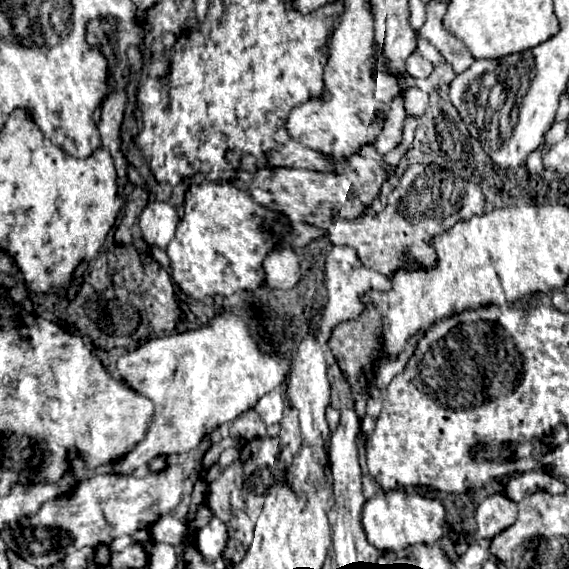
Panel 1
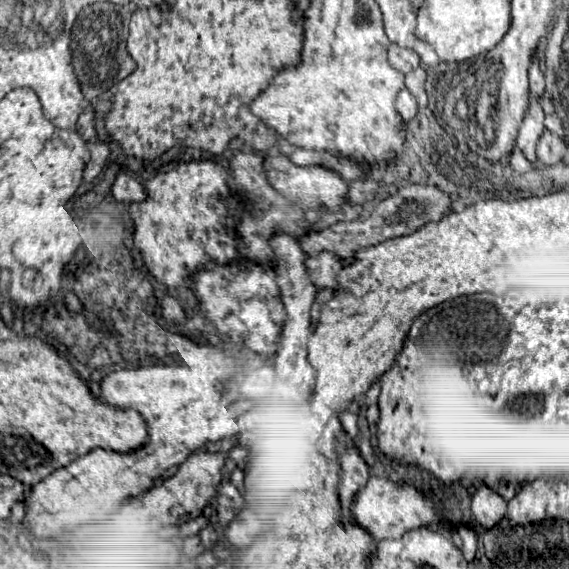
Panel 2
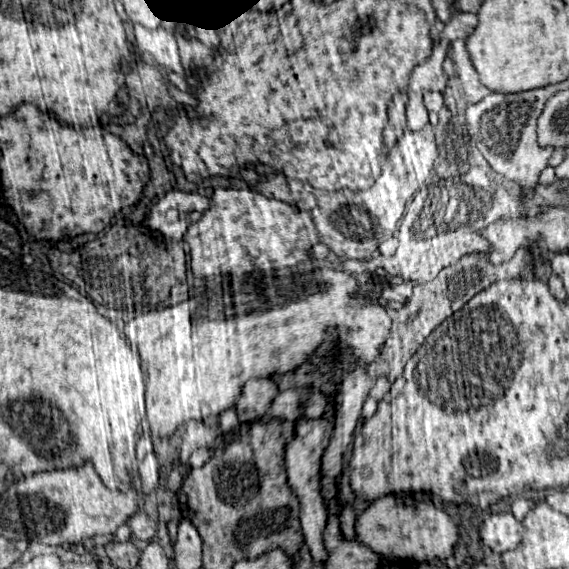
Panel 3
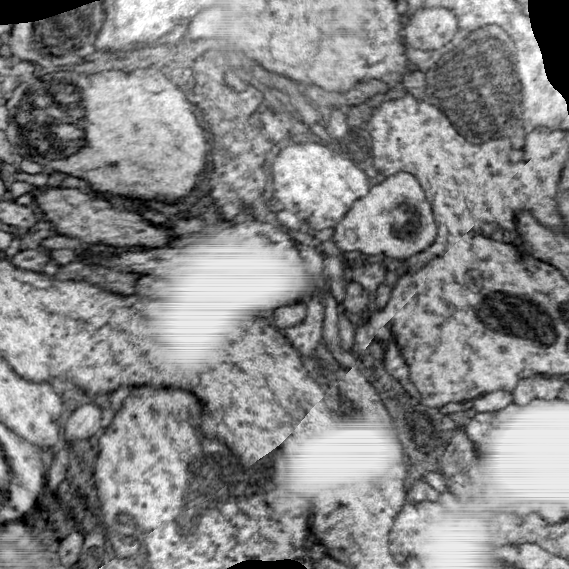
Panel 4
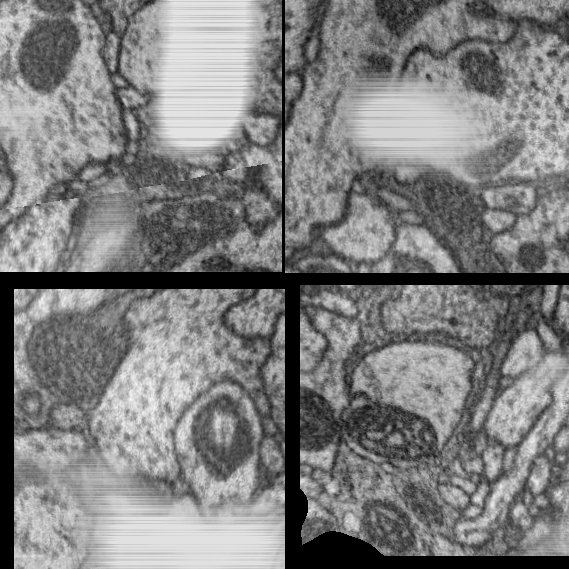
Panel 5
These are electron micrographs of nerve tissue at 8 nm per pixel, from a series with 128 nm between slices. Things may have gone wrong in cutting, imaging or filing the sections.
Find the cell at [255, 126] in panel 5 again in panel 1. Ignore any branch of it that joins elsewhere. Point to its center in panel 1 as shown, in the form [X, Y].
[565, 157]

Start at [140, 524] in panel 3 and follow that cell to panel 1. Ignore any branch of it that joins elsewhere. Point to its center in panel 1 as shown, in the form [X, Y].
[170, 531]

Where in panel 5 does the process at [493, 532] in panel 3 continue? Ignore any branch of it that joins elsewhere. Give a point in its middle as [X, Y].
[496, 221]

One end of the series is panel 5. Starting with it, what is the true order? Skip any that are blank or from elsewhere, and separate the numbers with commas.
5, 4, 2, 1, 3

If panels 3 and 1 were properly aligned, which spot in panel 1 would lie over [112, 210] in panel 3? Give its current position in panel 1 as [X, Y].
[104, 233]

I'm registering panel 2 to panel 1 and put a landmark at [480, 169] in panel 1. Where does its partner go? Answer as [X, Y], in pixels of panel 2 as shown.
[475, 179]

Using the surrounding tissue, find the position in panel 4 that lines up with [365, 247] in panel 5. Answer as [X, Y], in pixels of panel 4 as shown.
[5, 394]

